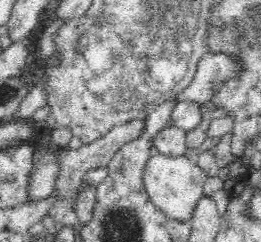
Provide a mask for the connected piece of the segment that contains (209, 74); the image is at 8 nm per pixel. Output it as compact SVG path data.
M206 52L199 63L198 74L195 75L194 82L186 92L180 94L180 98L185 101L190 98L194 102L204 102L210 98L210 90L214 82L232 78L238 72L240 72L240 67L229 56Z

